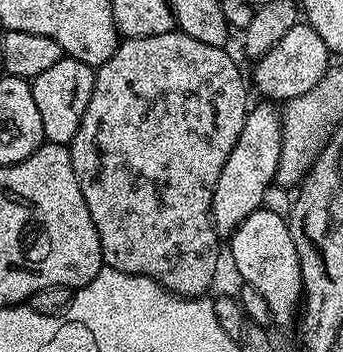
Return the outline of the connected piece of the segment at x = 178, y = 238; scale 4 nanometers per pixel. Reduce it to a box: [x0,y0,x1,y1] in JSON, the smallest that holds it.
[68,32,248,298]

